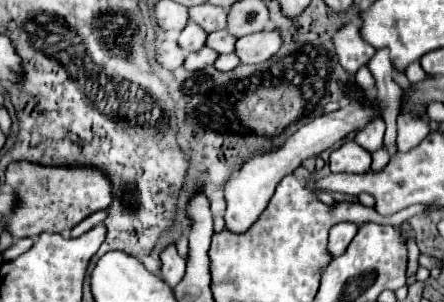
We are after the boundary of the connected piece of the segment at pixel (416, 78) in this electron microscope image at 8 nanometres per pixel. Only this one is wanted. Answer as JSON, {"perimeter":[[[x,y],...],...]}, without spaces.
{"perimeter":[[[415,61],[413,65],[409,65],[409,67],[405,69],[405,75],[407,75],[407,79],[409,79],[411,83],[419,83],[419,81],[427,79],[427,75],[425,75],[425,71],[421,69],[419,61]]]}

